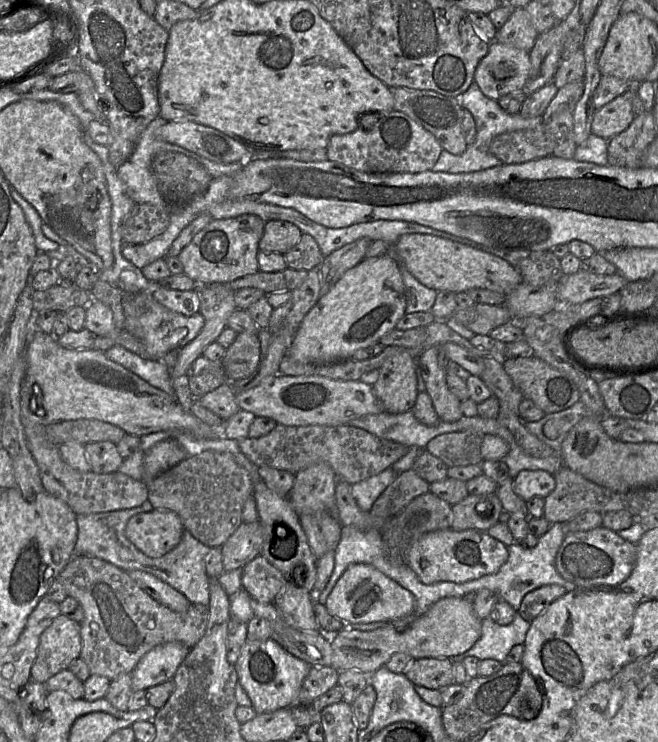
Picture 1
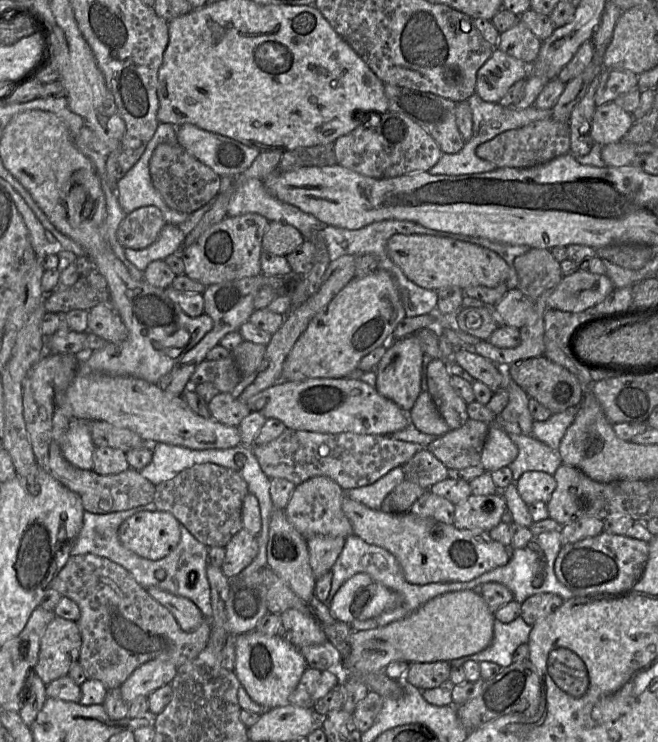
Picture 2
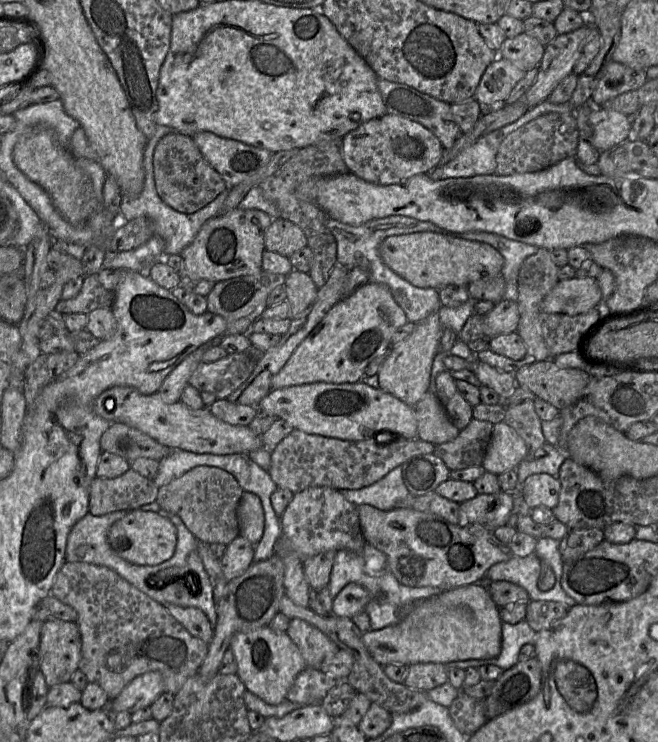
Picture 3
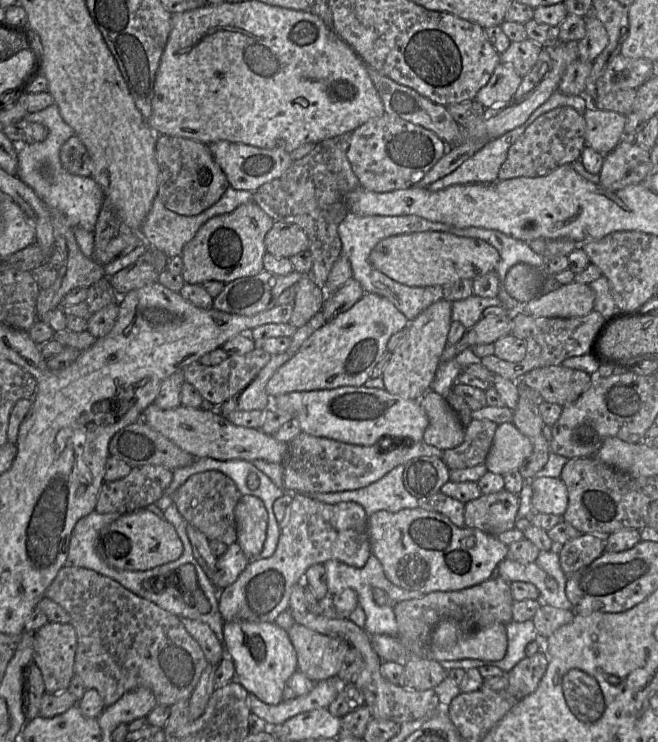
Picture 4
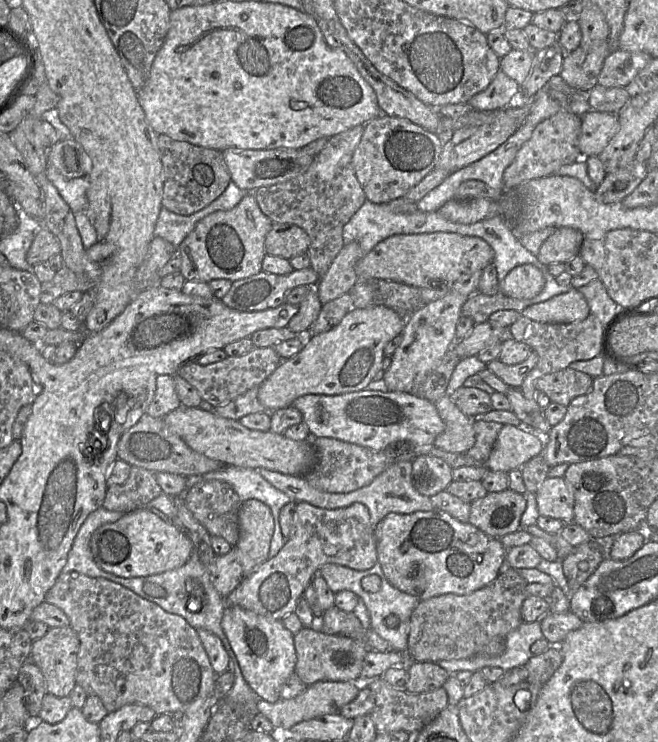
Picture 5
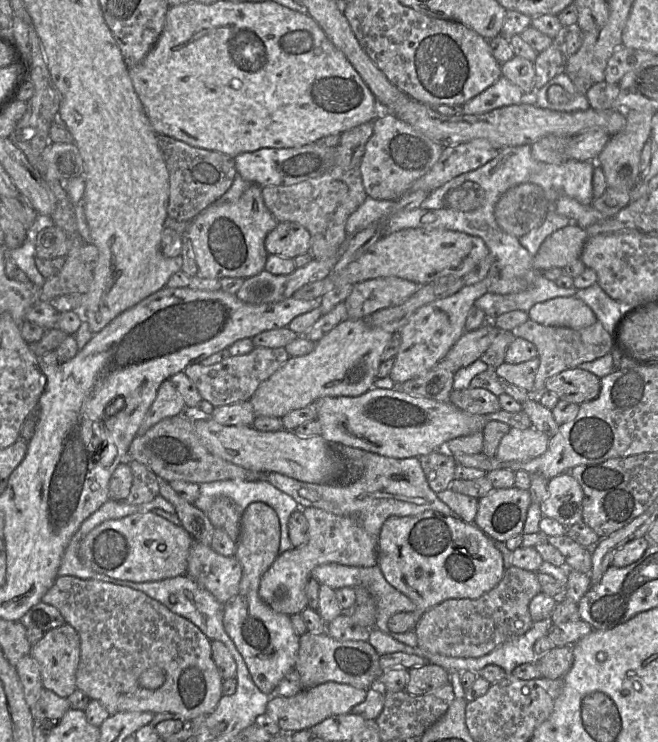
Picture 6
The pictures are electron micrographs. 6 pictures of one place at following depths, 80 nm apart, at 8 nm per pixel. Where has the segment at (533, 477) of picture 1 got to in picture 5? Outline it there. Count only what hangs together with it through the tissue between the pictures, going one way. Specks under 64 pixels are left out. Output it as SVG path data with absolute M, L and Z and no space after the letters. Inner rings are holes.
M564 477L546 478L535 493L539 515L556 518L564 524L574 522L574 495Z

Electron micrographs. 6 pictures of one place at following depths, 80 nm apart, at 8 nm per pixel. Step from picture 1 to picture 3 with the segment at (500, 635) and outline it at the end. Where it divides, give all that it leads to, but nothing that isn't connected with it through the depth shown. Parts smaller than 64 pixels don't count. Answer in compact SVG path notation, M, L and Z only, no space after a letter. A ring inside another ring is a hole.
M525 619L516 624L502 622L501 652L497 657L452 661L444 665L448 669L461 668L465 670L469 667L478 668L482 665L492 664L500 667L503 671L508 670L518 663L518 655L521 647L527 643L534 644L536 634L537 632L529 626Z

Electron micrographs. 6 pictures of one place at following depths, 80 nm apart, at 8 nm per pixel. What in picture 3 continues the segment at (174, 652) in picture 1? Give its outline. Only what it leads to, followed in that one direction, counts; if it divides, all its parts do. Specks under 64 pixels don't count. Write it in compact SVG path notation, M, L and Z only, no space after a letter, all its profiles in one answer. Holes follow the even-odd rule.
M151 671L135 677L109 703L109 710L126 711L130 714L150 707L164 693L164 681L159 672Z

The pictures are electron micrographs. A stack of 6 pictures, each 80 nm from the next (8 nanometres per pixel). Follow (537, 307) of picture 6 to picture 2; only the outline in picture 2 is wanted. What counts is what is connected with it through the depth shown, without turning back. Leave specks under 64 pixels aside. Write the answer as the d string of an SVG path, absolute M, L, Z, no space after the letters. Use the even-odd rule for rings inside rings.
M577 270L563 276L547 300L549 309L584 312L603 301L615 287L607 275Z

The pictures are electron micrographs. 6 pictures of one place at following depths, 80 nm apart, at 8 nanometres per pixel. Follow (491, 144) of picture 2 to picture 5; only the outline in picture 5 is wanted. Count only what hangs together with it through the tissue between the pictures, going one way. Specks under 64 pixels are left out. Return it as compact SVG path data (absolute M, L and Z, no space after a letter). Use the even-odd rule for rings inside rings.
M565 108L541 121L533 130L529 140L517 152L513 162L505 169L503 173L504 193L526 181L552 175L562 166L581 159L582 155L578 148L581 127L582 116Z

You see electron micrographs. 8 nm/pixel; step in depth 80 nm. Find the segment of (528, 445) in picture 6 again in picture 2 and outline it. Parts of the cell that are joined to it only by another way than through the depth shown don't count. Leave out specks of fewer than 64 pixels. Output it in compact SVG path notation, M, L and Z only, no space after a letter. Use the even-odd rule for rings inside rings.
M491 425L481 457L486 472L508 467L518 455L518 447L508 434L496 425Z

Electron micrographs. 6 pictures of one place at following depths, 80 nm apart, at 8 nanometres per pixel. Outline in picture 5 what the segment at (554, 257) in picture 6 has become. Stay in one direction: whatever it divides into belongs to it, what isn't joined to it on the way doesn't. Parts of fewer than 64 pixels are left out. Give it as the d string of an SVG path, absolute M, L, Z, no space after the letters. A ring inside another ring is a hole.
M557 228L543 242L537 258L546 266L554 263L566 263L579 254L584 239L584 234L577 229Z

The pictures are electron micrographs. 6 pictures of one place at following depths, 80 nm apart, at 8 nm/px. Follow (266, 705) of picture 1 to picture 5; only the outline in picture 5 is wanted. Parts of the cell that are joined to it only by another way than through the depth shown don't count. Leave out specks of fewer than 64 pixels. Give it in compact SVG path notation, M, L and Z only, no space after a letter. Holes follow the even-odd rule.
M227 606L221 626L248 685L262 700L271 703L278 701L283 684L295 672L297 657L294 634L281 620L259 615L240 606Z

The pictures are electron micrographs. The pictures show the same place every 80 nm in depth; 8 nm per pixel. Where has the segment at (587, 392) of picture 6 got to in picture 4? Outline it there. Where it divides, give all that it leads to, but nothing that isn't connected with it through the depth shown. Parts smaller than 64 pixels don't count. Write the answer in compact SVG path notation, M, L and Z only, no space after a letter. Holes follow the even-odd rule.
M556 365L534 368L525 373L520 381L538 391L546 402L565 406L575 402L590 386L592 375Z

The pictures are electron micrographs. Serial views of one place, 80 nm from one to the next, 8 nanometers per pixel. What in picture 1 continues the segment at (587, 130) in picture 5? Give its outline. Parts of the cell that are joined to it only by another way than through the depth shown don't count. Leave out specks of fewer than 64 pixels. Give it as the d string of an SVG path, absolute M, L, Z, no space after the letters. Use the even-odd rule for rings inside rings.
M636 86L594 111L591 133L606 141L625 131L632 121L632 99Z

